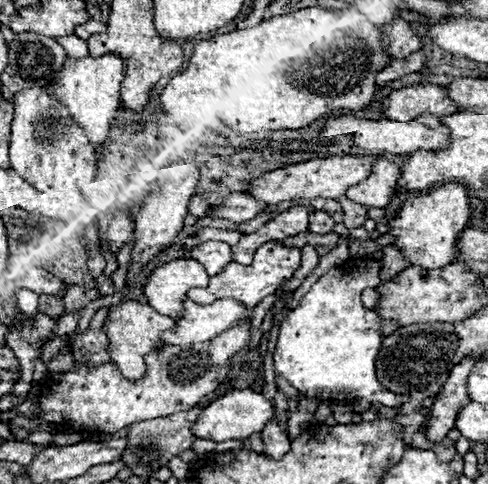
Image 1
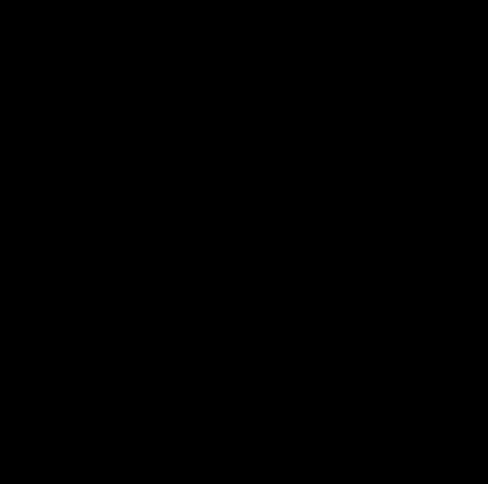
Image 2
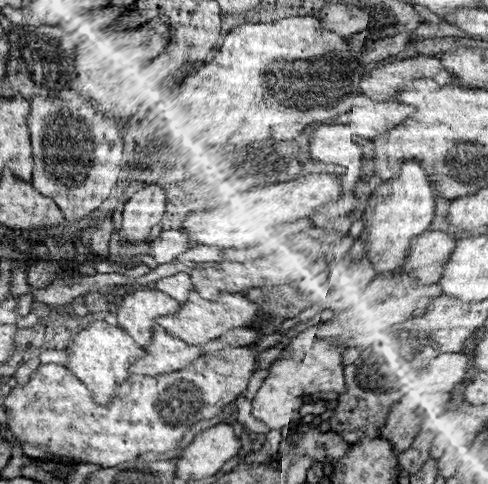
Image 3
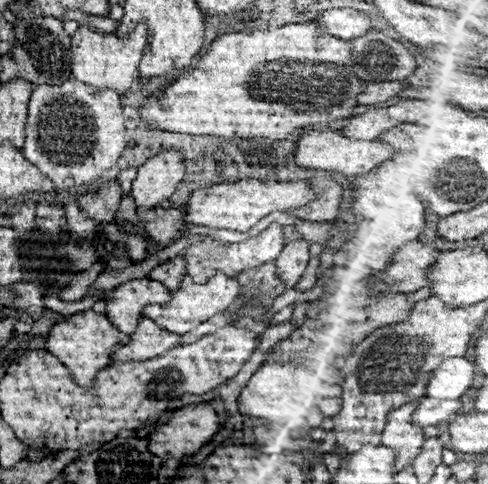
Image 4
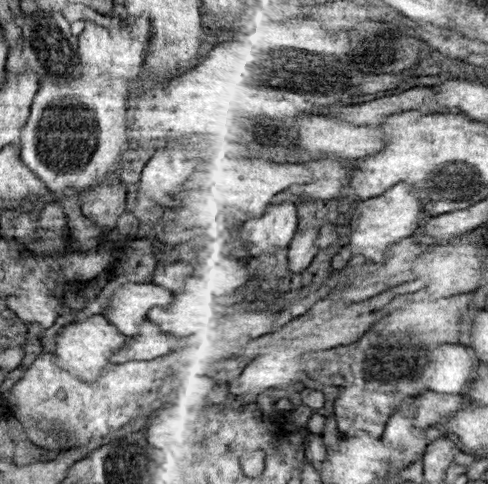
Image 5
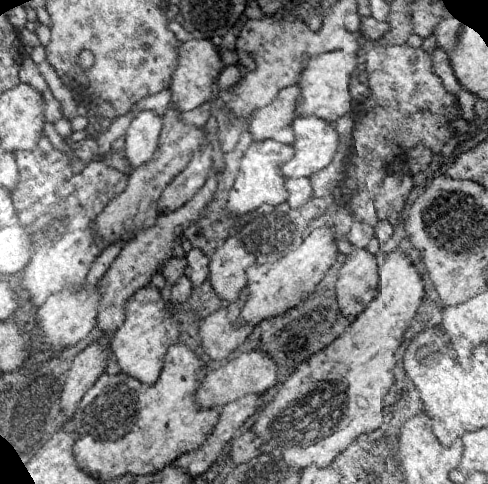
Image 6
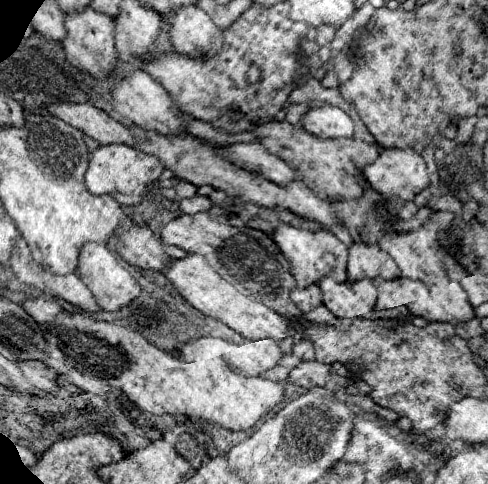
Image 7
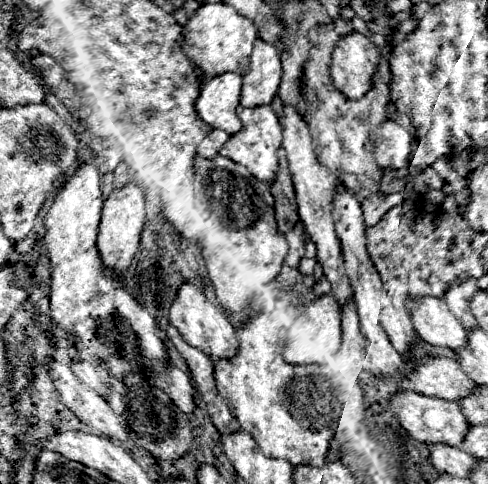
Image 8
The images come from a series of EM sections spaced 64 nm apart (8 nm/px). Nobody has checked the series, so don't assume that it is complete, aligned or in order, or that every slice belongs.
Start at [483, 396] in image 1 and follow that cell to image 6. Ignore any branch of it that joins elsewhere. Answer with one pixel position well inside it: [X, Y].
[6, 251]

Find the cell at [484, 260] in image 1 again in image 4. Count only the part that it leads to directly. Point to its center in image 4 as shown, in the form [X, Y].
[409, 273]

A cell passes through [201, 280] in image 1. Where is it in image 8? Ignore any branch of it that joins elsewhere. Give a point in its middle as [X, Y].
[220, 97]

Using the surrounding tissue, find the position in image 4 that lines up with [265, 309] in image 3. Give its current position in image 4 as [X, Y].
[255, 284]

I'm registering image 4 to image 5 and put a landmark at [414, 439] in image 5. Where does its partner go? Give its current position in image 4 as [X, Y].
[407, 444]

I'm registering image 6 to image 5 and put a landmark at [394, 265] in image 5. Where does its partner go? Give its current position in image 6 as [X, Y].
[104, 309]

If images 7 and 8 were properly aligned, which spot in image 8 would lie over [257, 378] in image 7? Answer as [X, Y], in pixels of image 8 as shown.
[101, 202]

